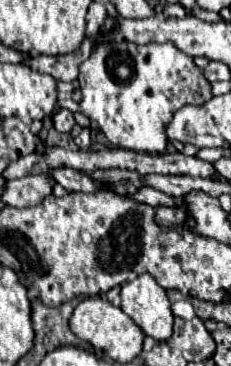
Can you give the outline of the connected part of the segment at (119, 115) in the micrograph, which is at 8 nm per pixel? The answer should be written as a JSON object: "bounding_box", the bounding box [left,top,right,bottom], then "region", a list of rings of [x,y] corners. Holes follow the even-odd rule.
{"bounding_box":[71,42,213,154],"region":[[[173,42],[145,44],[145,46],[137,46],[137,44],[109,44],[109,48],[95,48],[93,56],[91,56],[89,60],[85,60],[85,64],[81,64],[81,68],[79,68],[79,86],[81,86],[83,98],[81,98],[81,102],[75,102],[75,104],[78,104],[77,111],[71,112],[80,112],[81,114],[85,114],[89,120],[95,120],[95,122],[99,124],[99,128],[103,130],[103,134],[107,136],[107,140],[109,140],[113,146],[125,148],[125,150],[133,150],[133,152],[147,152],[147,154],[161,154],[161,152],[165,152],[165,148],[167,148],[167,134],[165,134],[165,128],[167,128],[167,124],[171,122],[175,110],[179,110],[179,108],[183,108],[183,106],[187,106],[187,104],[191,104],[191,106],[203,106],[203,104],[205,104],[207,100],[211,100],[211,96],[213,96],[213,94],[211,94],[211,84],[205,80],[203,70],[195,66],[193,56],[181,52]],[[117,64],[125,64],[125,66],[131,68],[133,74],[131,74],[129,80],[119,80],[119,78],[113,74]]]}

